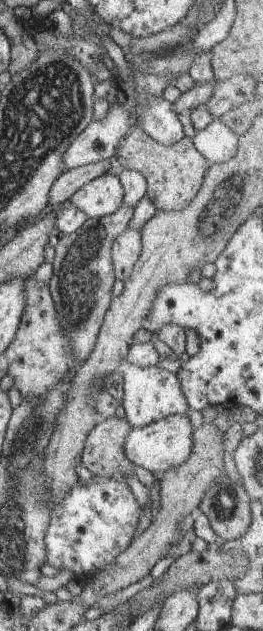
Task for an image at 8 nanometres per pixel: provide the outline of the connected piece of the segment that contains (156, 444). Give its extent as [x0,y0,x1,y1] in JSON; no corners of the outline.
[125,414,194,474]

